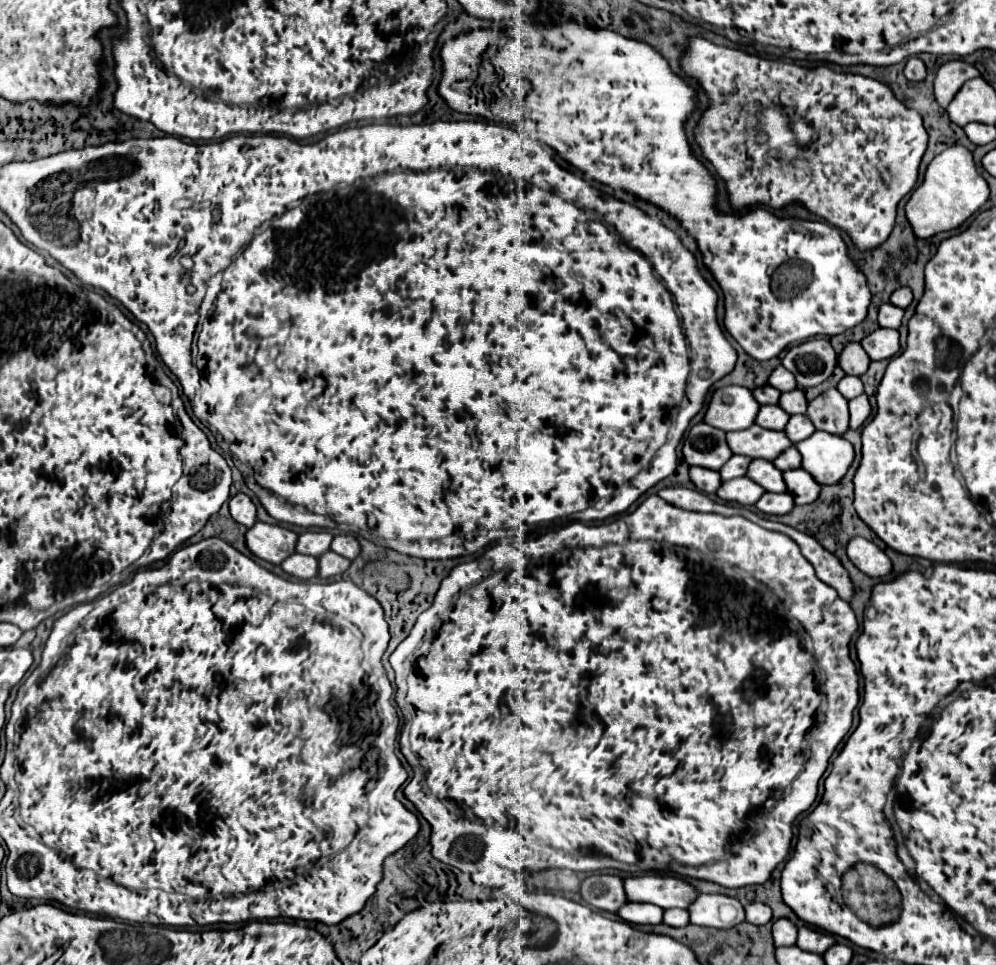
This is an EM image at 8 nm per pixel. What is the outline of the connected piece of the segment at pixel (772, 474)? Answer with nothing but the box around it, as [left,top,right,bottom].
[747,459,785,493]

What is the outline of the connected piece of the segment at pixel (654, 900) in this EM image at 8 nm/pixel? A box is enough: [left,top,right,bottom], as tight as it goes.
[623,875,697,909]

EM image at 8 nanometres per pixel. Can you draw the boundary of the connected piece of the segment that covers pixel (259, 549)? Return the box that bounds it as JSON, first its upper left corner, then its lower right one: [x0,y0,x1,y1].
[245,521,297,565]

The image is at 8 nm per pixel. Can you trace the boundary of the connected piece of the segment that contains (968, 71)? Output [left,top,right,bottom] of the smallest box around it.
[935,61,979,109]

